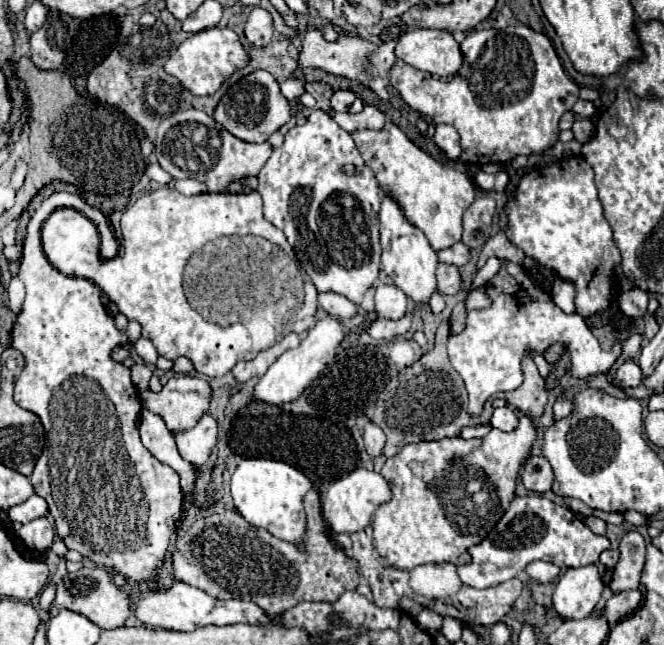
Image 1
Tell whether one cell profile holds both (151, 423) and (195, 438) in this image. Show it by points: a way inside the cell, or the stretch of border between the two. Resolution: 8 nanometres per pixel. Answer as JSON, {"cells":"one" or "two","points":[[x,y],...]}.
{"cells":"two","points":[[174,433],[179,454],[181,454],[182,459],[192,464],[196,474]]}

